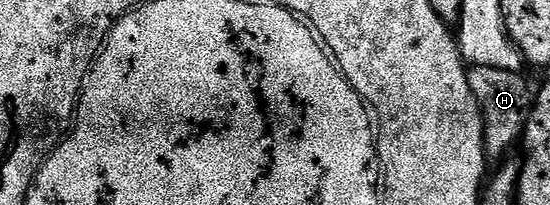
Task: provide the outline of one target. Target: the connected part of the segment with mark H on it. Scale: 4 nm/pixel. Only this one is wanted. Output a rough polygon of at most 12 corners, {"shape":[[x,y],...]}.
{"shape":[[520,72],[466,74],[492,162],[525,133],[532,90]]}

